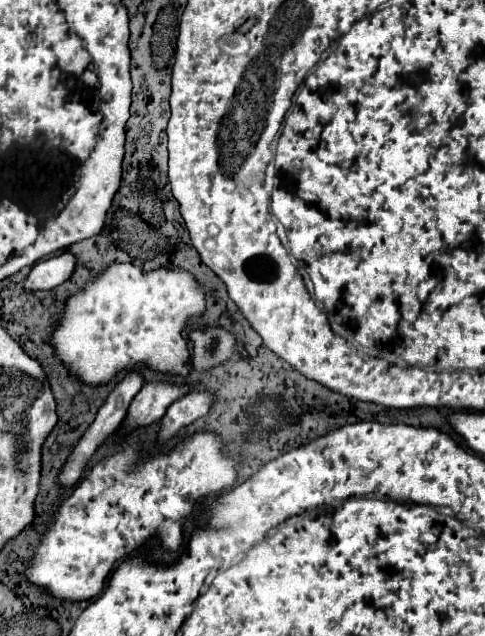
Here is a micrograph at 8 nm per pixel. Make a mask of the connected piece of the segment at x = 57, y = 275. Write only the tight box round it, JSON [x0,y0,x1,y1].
[24,252,76,290]

